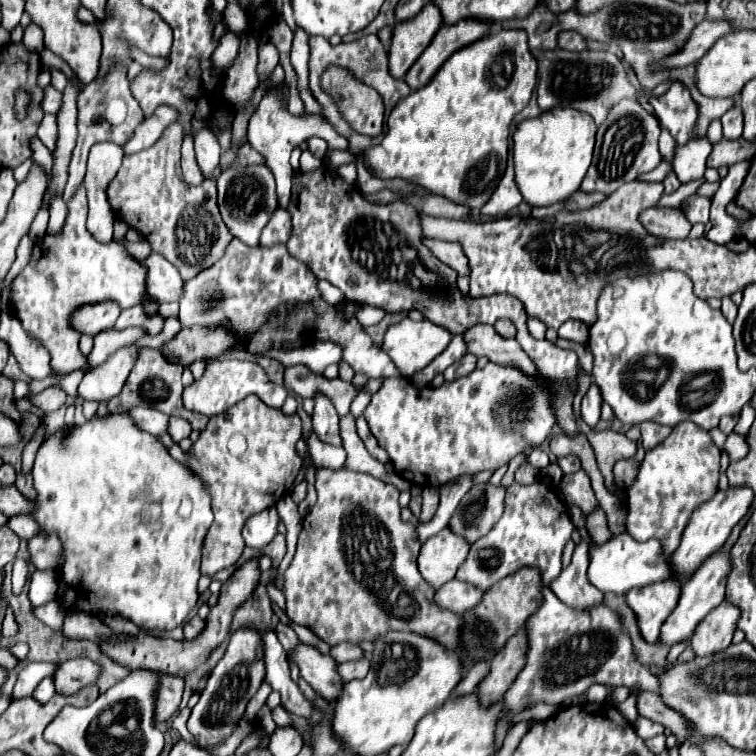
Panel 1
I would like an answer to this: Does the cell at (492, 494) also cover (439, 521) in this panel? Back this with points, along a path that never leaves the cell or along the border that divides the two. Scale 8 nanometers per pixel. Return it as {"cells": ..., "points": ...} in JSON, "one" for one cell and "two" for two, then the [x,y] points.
{"cells":"two","points":[[447,527],[453,513],[455,513],[459,503],[463,500],[465,493],[474,484]]}

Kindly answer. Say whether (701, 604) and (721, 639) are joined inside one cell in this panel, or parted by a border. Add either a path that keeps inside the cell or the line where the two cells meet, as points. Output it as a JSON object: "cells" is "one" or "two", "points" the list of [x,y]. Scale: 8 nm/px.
{"cells":"two","points":[[689,645],[697,625],[725,600]]}

